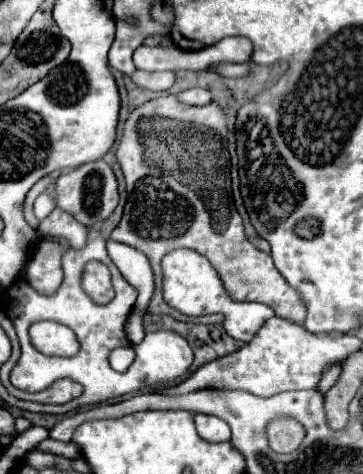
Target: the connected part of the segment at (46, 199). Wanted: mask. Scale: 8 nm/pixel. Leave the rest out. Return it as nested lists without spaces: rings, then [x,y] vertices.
[[[42,193],[34,203],[34,213],[36,213],[38,219],[44,219],[54,207],[56,207],[56,199],[50,197],[48,193]]]

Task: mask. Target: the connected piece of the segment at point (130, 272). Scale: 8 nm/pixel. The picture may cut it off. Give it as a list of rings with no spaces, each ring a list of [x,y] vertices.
[[[108,241],[108,255],[120,269],[124,279],[138,289],[136,309],[148,311],[148,303],[154,293],[154,273],[148,257],[138,249],[116,241]]]

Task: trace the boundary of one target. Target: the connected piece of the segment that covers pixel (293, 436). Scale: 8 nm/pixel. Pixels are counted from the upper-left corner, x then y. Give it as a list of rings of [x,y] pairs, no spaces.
[[[288,417],[276,419],[276,421],[272,421],[272,425],[268,425],[268,441],[276,453],[296,451],[300,447],[302,439],[304,439],[302,425],[296,425]]]

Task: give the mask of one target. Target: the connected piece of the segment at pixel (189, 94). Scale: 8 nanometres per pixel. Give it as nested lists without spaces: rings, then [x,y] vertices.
[[[188,89],[188,91],[182,91],[178,97],[180,97],[180,101],[184,101],[188,105],[208,105],[208,103],[212,103],[212,93],[208,89]]]

